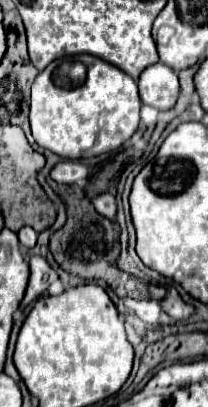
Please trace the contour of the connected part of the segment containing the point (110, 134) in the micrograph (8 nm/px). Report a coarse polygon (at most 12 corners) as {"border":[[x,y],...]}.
{"border":[[94,55],[31,85],[32,137],[64,159],[118,149],[136,81]]}

